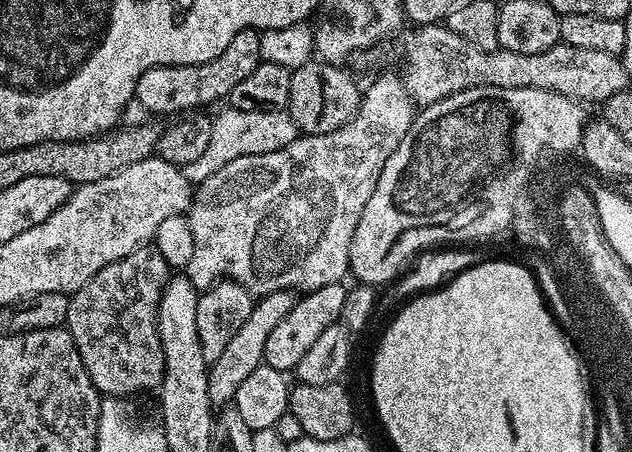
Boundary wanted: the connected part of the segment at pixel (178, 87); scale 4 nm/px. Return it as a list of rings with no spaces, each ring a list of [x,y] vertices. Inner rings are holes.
[[[252,27],[241,29],[233,41],[229,41],[229,49],[221,53],[213,61],[198,63],[197,65],[161,65],[153,69],[145,69],[141,73],[141,81],[137,81],[135,98],[145,105],[148,116],[171,115],[179,117],[184,113],[194,112],[196,109],[207,109],[210,103],[226,100],[233,88],[261,62],[260,32]]]

